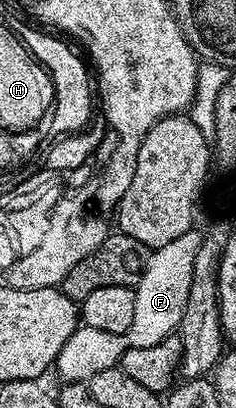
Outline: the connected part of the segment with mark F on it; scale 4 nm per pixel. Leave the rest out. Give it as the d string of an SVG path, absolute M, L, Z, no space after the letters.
M193 228L185 232L185 236L177 236L177 240L154 251L147 262L148 270L143 270L138 275L137 285L134 287L133 324L129 324L129 332L114 334L82 324L76 326L73 336L65 340L65 348L61 348L57 356L54 373L59 373L64 383L87 383L93 376L97 376L97 372L105 372L118 366L121 356L125 356L129 348L150 348L151 345L161 344L161 340L176 333L181 324L181 315L185 312L185 300L189 300L193 262L197 257L197 248L201 248L202 239L202 233Z

